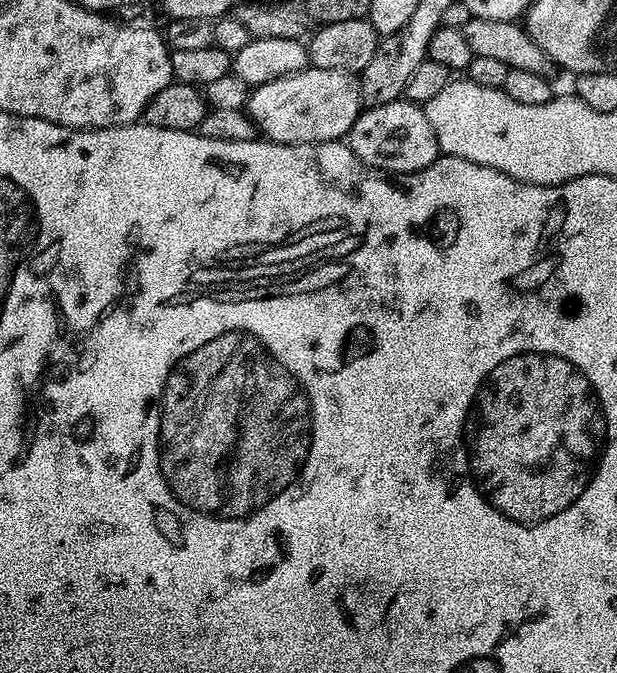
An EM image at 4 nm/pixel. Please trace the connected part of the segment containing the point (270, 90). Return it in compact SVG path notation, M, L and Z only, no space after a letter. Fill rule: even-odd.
M309 66L298 74L255 85L248 97L246 111L257 129L273 144L321 144L331 140L343 141L362 111L360 81L350 72L322 70Z

